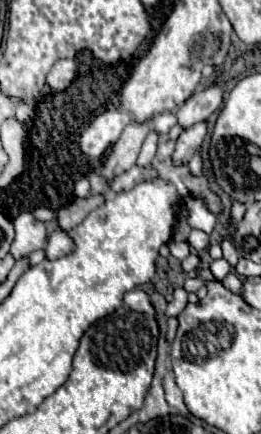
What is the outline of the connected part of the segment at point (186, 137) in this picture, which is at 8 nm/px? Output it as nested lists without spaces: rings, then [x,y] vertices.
[[[193,125],[193,129],[187,129],[179,135],[177,143],[175,143],[175,151],[173,151],[173,165],[187,165],[189,159],[193,157],[193,153],[201,147],[203,139],[207,133],[207,125]]]

